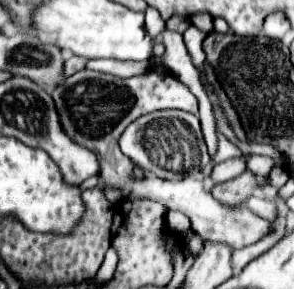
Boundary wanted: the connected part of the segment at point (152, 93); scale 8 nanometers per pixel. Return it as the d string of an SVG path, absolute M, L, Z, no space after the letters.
M150 67L146 75L120 79L108 73L98 71L78 71L68 79L62 79L54 91L52 99L60 117L60 125L70 139L74 139L78 145L94 151L100 163L100 181L102 189L118 189L124 199L152 199L162 203L168 209L178 209L186 213L186 217L192 223L192 231L198 233L204 241L226 241L228 245L240 249L246 245L256 243L262 235L270 231L270 221L254 215L246 207L238 209L226 209L226 205L218 205L214 197L208 193L202 179L184 177L182 181L168 181L160 177L148 177L148 179L134 179L132 171L134 165L130 159L126 159L124 153L120 153L118 139L122 131L138 117L160 111L160 109L182 109L190 113L198 113L198 101L190 93L190 89L180 83L174 75Z

